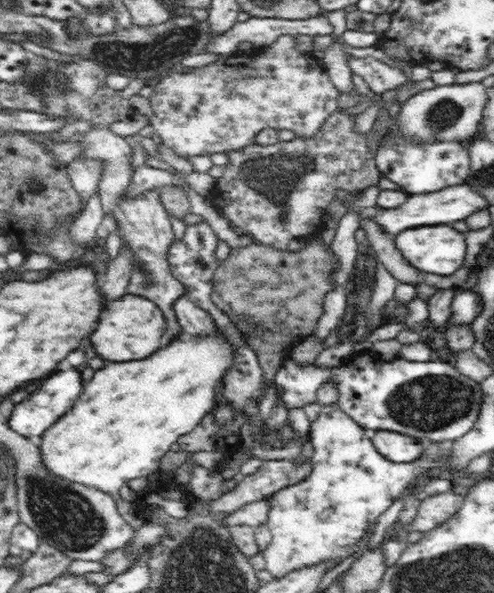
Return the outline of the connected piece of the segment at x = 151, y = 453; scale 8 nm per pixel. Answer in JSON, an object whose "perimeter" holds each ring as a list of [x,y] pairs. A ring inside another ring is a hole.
{"perimeter":[[[216,332],[216,335],[189,336],[183,334],[176,336],[174,342],[170,342],[166,348],[158,350],[156,354],[152,354],[152,356],[143,360],[132,360],[128,363],[106,362],[106,366],[100,368],[100,370],[96,370],[96,372],[94,372],[94,378],[92,378],[90,382],[86,382],[80,397],[76,400],[74,406],[68,410],[67,414],[61,418],[60,421],[57,421],[44,436],[40,437],[40,453],[42,453],[42,459],[44,459],[46,469],[48,469],[50,473],[54,473],[54,475],[58,475],[68,481],[85,484],[85,486],[89,488],[110,494],[116,502],[116,508],[122,516],[122,519],[124,519],[132,529],[138,530],[138,528],[144,524],[143,518],[138,516],[139,504],[137,502],[131,503],[123,500],[119,495],[120,489],[126,485],[126,482],[132,480],[132,478],[147,477],[149,474],[157,471],[159,469],[160,458],[170,450],[170,446],[172,446],[178,438],[193,432],[198,424],[201,424],[208,418],[208,414],[212,412],[212,408],[214,408],[214,404],[217,402],[216,390],[218,390],[218,384],[222,384],[222,380],[224,380],[224,376],[226,376],[224,372],[228,372],[228,370],[234,366],[234,357],[234,346],[232,346],[221,333]]]}

